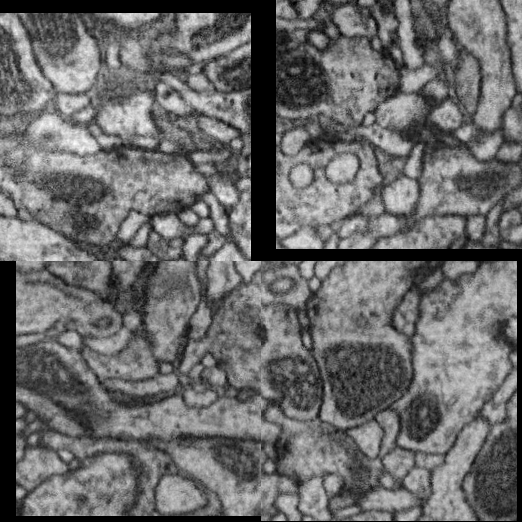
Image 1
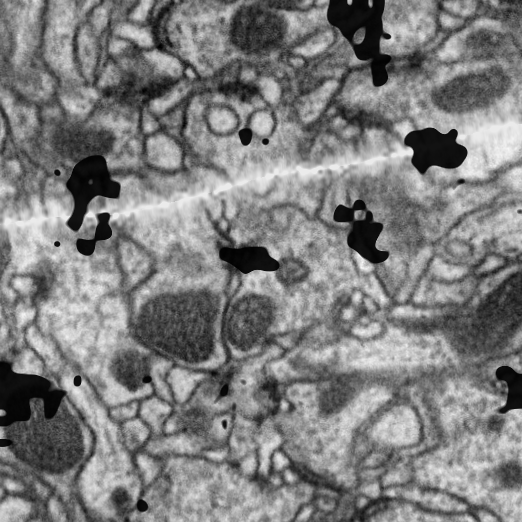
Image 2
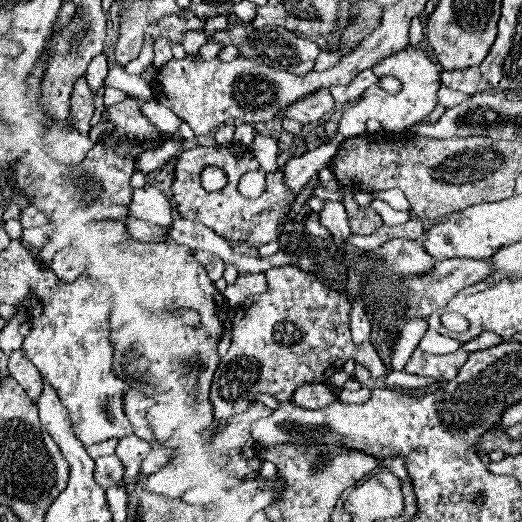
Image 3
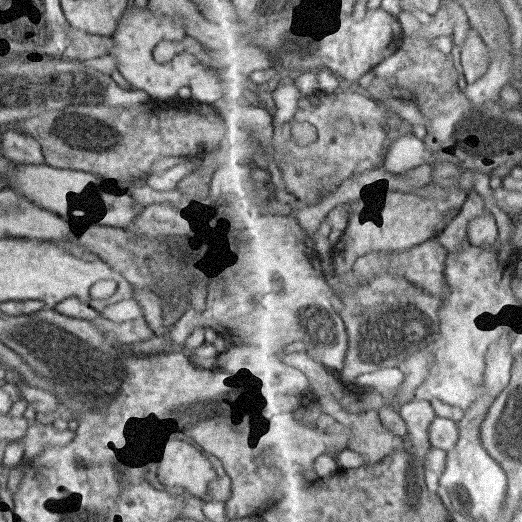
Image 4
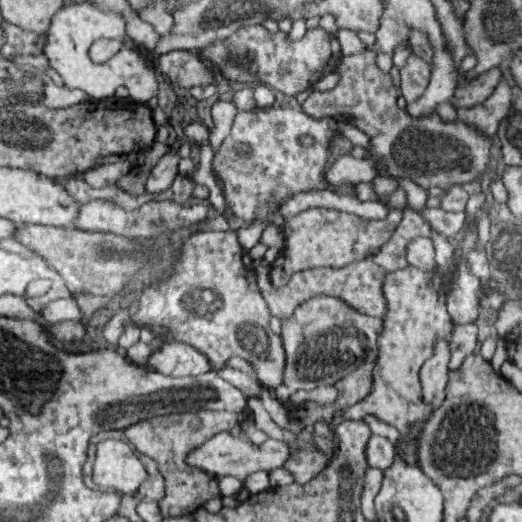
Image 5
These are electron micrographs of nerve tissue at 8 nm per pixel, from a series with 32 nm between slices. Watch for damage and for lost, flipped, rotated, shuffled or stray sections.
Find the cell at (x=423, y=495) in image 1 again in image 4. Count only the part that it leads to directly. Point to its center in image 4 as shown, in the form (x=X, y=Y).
(x=445, y=433)

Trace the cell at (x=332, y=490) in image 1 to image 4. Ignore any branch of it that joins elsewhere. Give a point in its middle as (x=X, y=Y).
(x=369, y=438)

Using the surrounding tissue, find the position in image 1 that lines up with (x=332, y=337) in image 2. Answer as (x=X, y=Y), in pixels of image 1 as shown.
(x=237, y=400)

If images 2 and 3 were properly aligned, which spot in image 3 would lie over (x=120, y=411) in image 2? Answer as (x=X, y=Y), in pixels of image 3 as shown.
(x=97, y=446)

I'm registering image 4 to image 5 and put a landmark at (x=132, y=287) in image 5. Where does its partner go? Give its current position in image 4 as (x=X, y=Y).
(x=198, y=288)

